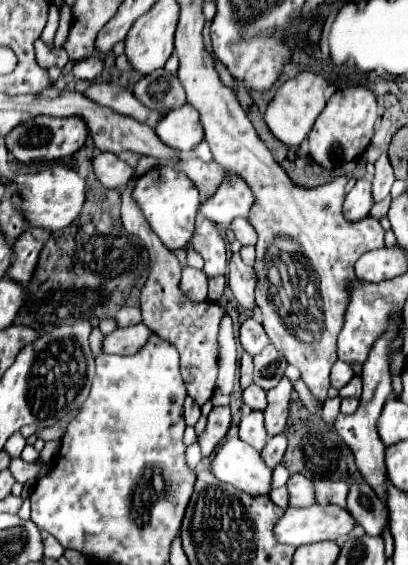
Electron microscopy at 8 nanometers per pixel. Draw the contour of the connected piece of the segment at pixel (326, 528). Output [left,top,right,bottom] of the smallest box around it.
[274,506,354,548]

